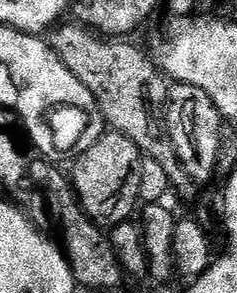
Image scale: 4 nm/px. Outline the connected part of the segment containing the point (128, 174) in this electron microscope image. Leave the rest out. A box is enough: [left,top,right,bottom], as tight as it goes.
[69,131,143,231]

